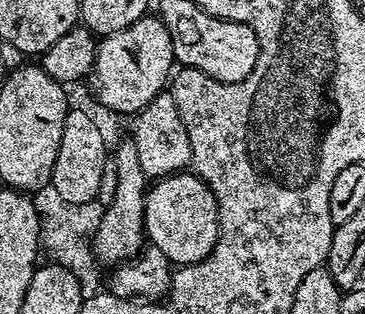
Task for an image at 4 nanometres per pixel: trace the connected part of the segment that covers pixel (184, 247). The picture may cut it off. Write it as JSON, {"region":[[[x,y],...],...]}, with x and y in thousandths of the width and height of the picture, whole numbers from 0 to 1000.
{"region":[[[485,551],[425,573],[395,627],[395,732],[414,783],[430,787],[474,841],[540,838],[581,803],[592,748],[603,739],[603,685],[592,675],[592,634],[581,605],[534,551]]]}

